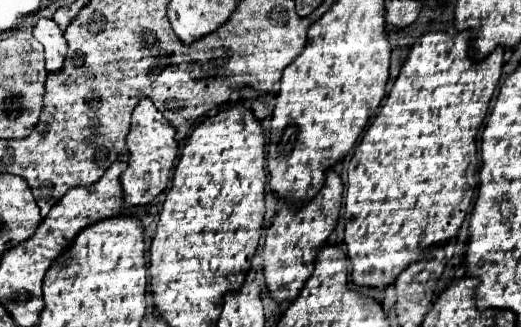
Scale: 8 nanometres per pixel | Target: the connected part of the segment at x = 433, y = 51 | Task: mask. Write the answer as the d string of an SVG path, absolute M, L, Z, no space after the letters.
M470 30L456 34L428 32L412 46L390 96L384 100L378 116L364 132L362 142L356 146L348 166L344 244L352 262L352 282L356 286L384 290L386 286L394 284L398 274L414 260L398 260L396 264L378 264L378 260L402 252L430 250L434 246L448 244L458 236L476 188L476 136L488 114L490 100L502 74L502 64L502 48L496 48L492 56L486 56L484 60L470 58Z

